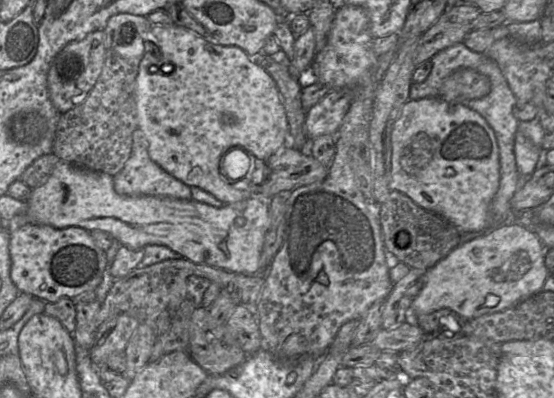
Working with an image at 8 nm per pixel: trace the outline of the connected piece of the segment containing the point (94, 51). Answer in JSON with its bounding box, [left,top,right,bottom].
[47,30,105,115]

